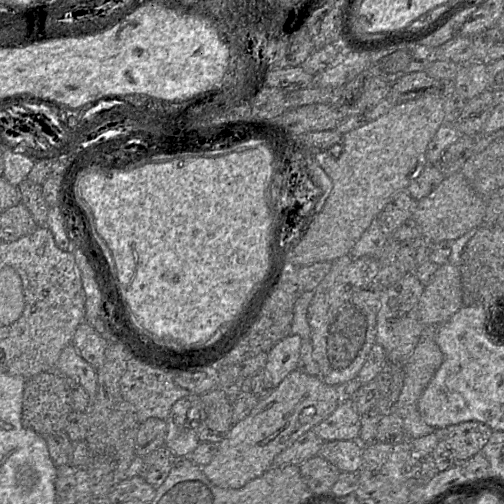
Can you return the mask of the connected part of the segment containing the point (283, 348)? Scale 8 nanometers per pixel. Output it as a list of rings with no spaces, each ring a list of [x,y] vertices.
[[[290,334],[279,341],[269,352],[265,371],[277,386],[298,367],[302,338]]]

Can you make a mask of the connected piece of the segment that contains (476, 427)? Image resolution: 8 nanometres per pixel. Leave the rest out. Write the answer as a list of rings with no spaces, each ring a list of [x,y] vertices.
[[[468,421],[434,429],[438,442],[443,441],[452,451],[456,462],[465,462],[480,453],[492,435],[492,430],[483,423]]]

